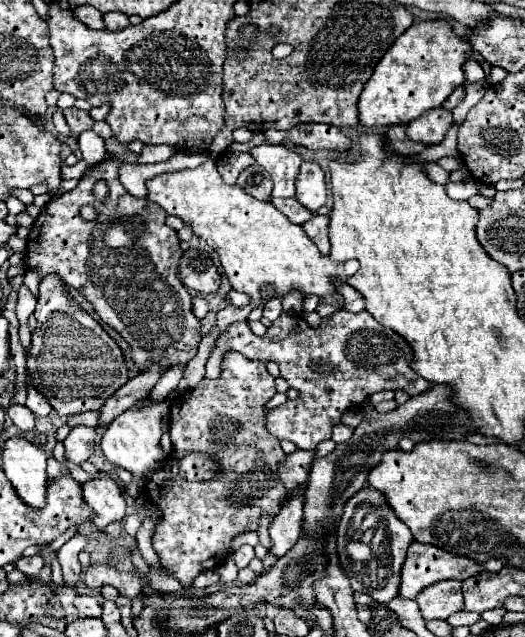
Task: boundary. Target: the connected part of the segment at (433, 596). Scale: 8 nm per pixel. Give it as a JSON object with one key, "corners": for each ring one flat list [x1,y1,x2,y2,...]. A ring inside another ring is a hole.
{"corners":[[442,580,424,588,416,602,424,620,446,620,450,614,460,612,464,598,458,580]]}

